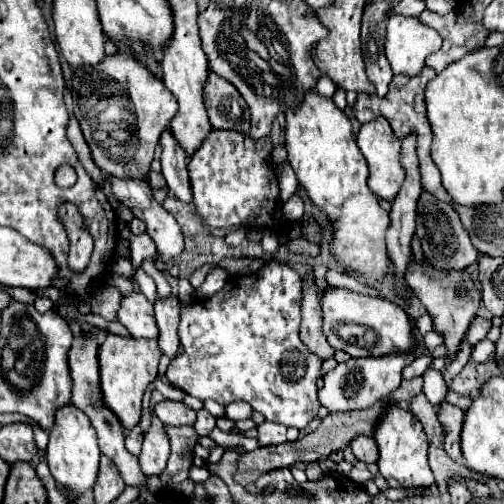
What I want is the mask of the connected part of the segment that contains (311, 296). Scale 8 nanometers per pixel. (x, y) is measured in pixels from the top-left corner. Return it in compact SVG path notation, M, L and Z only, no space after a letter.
M313 275L303 281L303 303L301 303L301 339L319 355L323 361L333 357L335 349L323 337L323 311L319 309L319 293L313 283Z

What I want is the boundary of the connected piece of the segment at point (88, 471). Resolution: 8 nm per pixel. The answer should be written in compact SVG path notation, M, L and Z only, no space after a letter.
M65 405L63 409L59 409L55 417L55 427L49 433L49 445L45 451L45 459L49 463L51 475L55 477L57 485L73 493L75 497L81 497L83 493L91 491L99 473L99 457L101 457L101 449L97 445L95 427L91 425L89 417L73 405Z

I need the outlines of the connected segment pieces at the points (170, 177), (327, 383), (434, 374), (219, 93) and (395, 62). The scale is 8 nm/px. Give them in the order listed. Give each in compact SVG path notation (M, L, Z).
M165 131L161 135L161 167L163 177L167 179L167 187L175 193L175 197L183 203L191 203L191 181L187 173L187 159L183 155L183 149L175 143L173 135Z
M399 353L389 357L365 357L365 359L349 359L345 363L339 363L333 371L323 375L323 387L317 391L321 407L325 407L329 413L337 411L355 411L355 409L367 409L375 405L377 401L385 399L389 393L393 393L401 385L401 371L415 359L415 353Z
M427 369L425 375L423 375L423 379L425 379L425 383L423 383L423 393L425 393L425 397L433 403L433 407L439 407L439 405L445 401L447 393L449 393L447 383L445 383L441 371Z
M209 73L205 87L205 107L213 129L235 129L249 133L251 113L241 93L223 77Z
M391 15L387 19L385 55L393 73L417 75L425 67L427 55L439 51L441 37L435 29L423 25L417 17Z

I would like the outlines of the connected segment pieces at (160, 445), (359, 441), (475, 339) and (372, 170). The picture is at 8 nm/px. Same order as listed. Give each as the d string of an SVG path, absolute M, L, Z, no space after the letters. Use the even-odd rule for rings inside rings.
M153 415L151 429L145 433L143 451L139 463L145 475L161 475L169 457L169 439L163 431L163 423Z
M367 435L355 437L355 441L351 441L351 449L353 449L355 457L363 463L377 463L377 459L379 459L379 449L377 449L373 437L367 437Z
M475 317L475 321L471 323L469 331L467 331L467 337L469 337L469 343L471 345L477 345L479 341L483 341L487 337L487 331L491 329L491 321L489 319L483 319L483 317Z
M377 117L377 119L361 125L361 129L357 133L357 145L359 145L363 157L367 159L367 165L369 165L369 187L371 187L371 191L381 199L393 201L393 195L397 195L397 191L405 179L405 171L399 163L401 141L395 137L389 121L385 117Z

